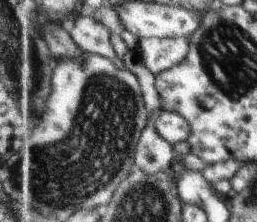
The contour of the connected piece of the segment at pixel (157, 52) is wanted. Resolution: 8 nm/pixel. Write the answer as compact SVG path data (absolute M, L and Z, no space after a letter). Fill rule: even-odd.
M189 37L148 38L139 42L138 54L156 76L183 63L189 56Z

